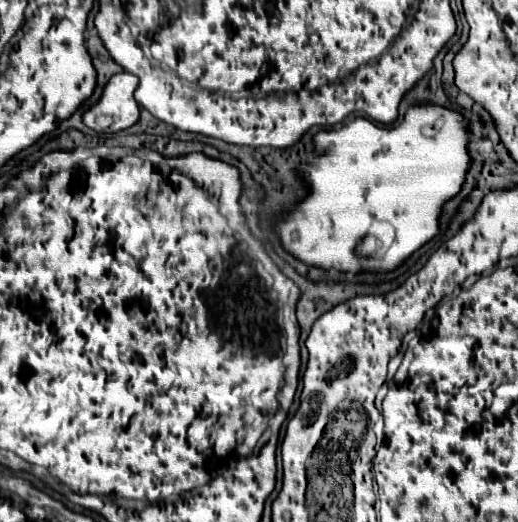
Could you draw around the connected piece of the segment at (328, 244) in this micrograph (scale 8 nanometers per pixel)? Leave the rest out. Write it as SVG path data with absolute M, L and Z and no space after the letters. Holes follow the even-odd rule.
M435 105L411 107L403 123L393 131L379 129L375 125L365 125L365 119L357 117L349 125L319 131L315 135L315 143L319 147L317 155L299 167L299 171L305 175L309 183L311 193L309 197L305 197L305 201L299 203L299 207L291 215L285 215L279 221L277 231L281 235L283 247L289 253L293 253L307 265L325 269L331 269L331 261L347 271L391 271L399 267L415 249L419 249L431 237L437 235L439 231L437 221L441 215L441 207L447 199L459 193L465 181L465 173L469 169L469 153L467 153L469 131L463 119L455 111L447 111ZM375 221L387 221L395 227L397 235L393 243L381 257L379 253L371 257L357 255L355 253L357 243L369 233Z

